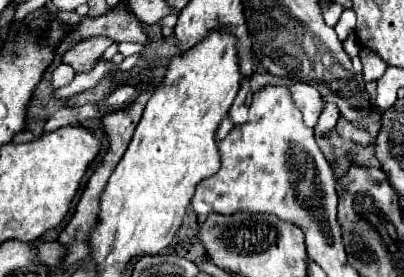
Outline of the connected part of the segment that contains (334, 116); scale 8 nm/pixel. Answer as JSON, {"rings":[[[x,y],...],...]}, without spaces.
{"rings":[[[327,104],[327,106],[325,106],[325,110],[323,110],[323,114],[319,116],[317,126],[315,126],[315,140],[317,140],[317,144],[319,144],[319,148],[323,150],[323,154],[325,154],[325,158],[327,158],[327,160],[333,160],[333,148],[331,148],[329,140],[325,138],[325,132],[327,132],[327,130],[331,130],[331,128],[337,124],[339,116],[341,116],[341,114],[339,114],[337,106]]]}

